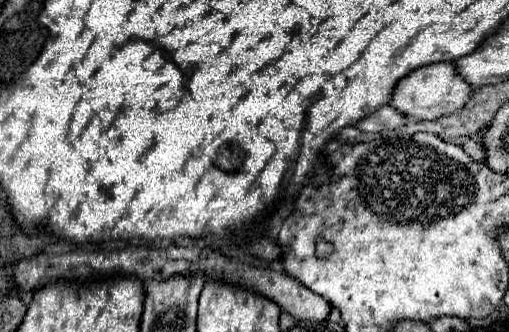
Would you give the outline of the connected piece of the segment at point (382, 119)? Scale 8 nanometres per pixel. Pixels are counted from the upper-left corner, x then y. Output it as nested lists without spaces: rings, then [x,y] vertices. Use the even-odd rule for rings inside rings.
[[[383,105],[381,109],[377,109],[377,113],[369,115],[367,119],[363,119],[361,123],[357,123],[359,129],[363,131],[383,131],[383,129],[399,129],[407,123],[407,117],[397,113],[397,109],[391,109],[391,105]]]

